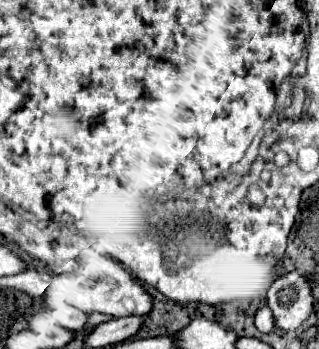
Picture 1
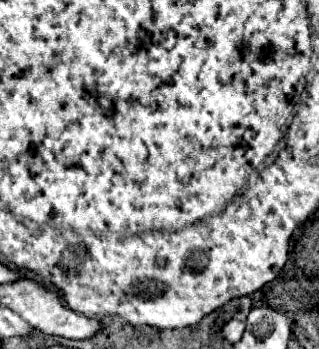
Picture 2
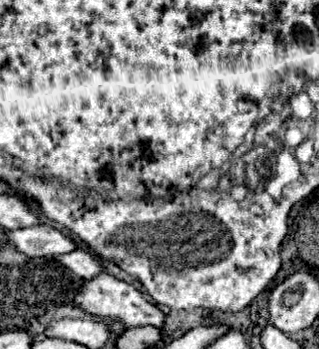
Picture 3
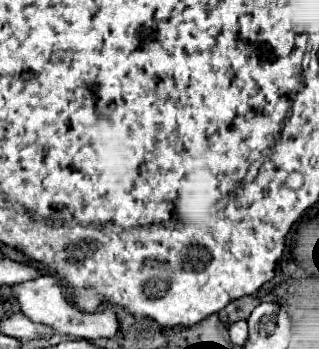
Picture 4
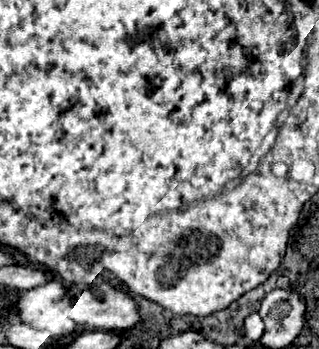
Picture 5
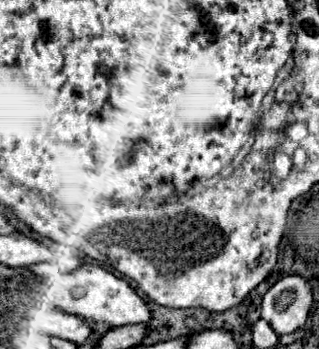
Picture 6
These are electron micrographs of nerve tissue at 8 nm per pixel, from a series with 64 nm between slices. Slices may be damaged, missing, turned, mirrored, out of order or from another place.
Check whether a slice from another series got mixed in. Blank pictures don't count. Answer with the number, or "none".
none

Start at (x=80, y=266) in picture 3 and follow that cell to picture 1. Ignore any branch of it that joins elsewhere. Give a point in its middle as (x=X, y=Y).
(x=38, y=284)

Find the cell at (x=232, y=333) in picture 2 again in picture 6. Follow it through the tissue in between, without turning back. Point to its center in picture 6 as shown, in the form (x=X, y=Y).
(x=264, y=337)

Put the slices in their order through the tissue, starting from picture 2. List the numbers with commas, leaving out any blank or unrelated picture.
2, 4, 5, 1, 6, 3

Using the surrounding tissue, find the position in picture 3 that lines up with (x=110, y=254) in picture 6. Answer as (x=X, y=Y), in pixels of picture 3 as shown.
(x=114, y=259)

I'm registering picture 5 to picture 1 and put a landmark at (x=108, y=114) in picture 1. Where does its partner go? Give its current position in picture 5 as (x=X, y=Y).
(x=112, y=105)

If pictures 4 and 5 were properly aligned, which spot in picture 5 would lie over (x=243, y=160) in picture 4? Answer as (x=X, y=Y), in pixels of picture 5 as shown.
(x=250, y=152)

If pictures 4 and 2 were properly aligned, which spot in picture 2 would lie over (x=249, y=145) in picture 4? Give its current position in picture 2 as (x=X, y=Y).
(x=249, y=145)

